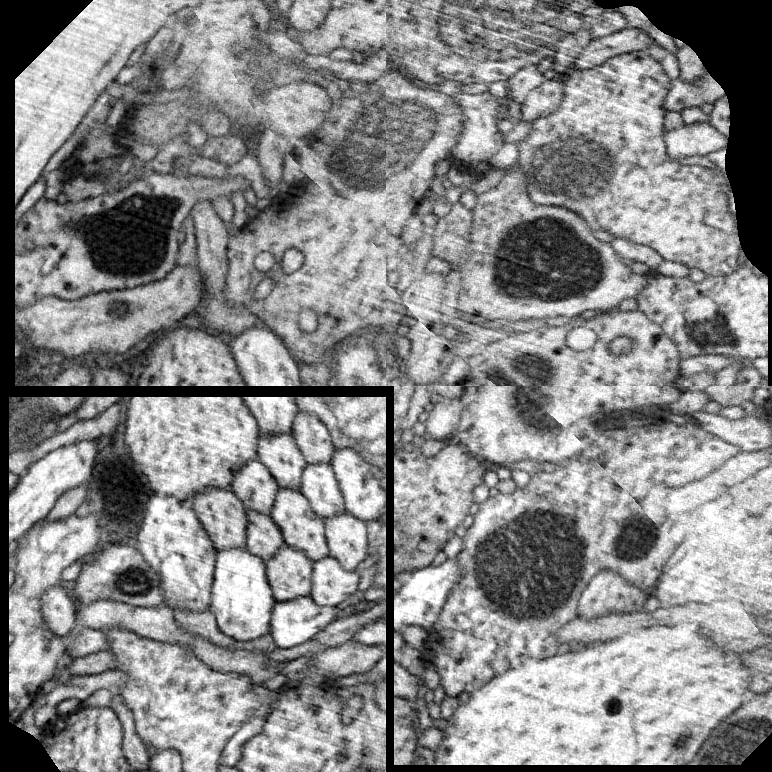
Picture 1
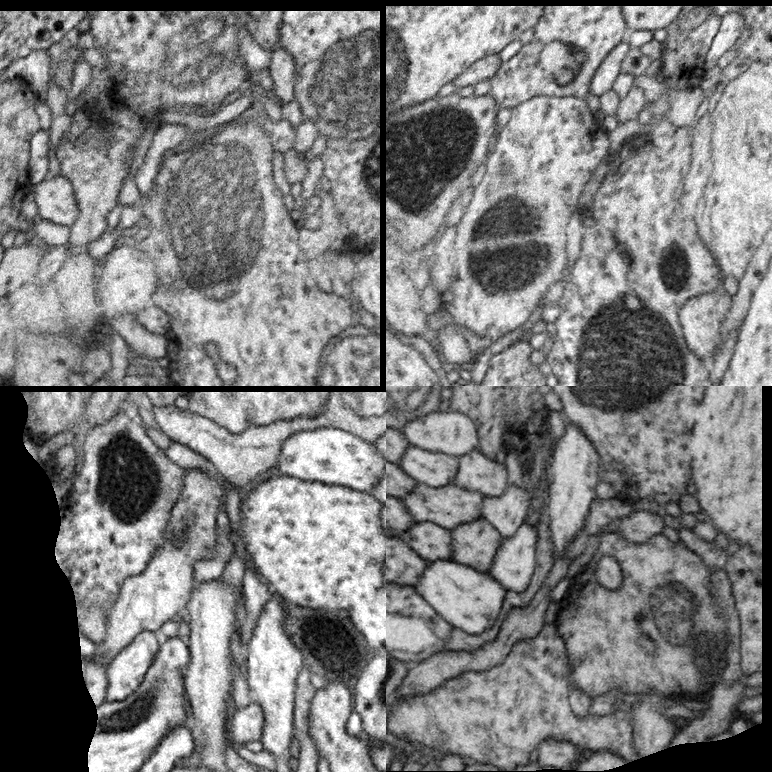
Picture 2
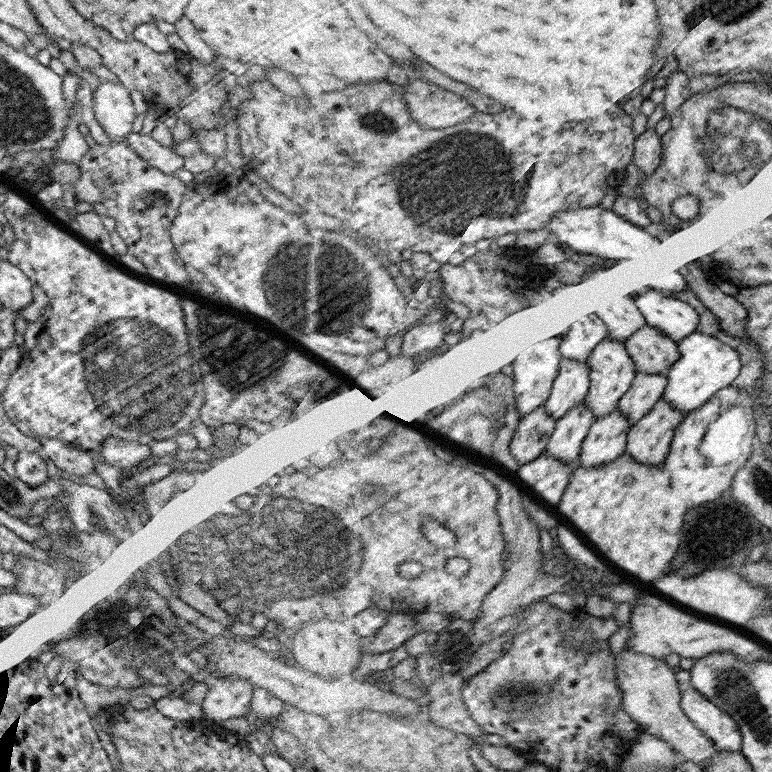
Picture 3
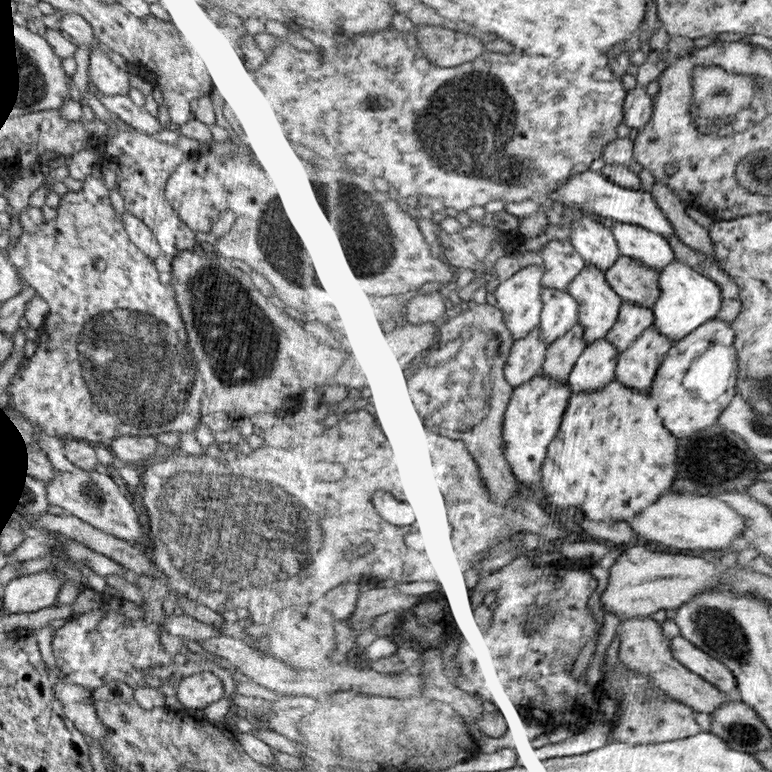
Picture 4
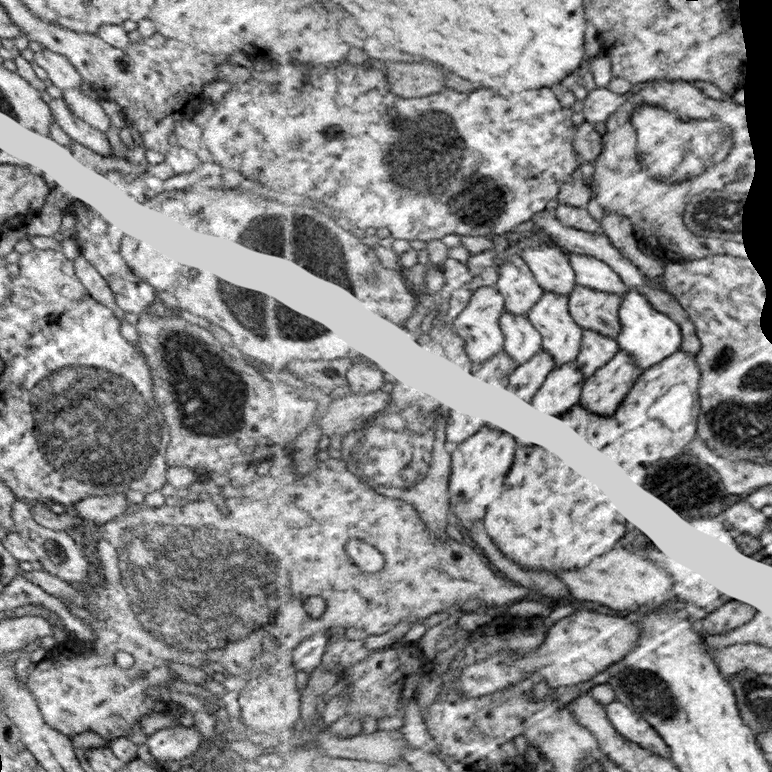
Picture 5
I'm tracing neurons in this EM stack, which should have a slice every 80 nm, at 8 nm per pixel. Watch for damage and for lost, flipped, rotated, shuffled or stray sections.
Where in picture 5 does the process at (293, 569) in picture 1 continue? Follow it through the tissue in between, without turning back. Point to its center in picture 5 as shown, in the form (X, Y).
(594, 310)

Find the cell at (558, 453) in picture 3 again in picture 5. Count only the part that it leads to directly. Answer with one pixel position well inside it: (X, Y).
(526, 381)

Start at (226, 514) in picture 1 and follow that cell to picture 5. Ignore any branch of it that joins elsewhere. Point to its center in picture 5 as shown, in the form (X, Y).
(603, 394)

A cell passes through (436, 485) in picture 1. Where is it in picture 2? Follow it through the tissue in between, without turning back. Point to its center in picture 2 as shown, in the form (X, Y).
(502, 399)

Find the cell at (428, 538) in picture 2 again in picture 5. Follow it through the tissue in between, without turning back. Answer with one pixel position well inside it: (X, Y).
(598, 348)

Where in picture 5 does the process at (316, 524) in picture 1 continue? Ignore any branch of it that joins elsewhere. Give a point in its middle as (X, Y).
(562, 337)

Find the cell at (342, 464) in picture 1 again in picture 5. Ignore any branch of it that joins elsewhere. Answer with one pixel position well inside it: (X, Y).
(480, 324)

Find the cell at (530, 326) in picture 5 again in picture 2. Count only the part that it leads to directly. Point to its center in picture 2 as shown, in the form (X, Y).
(433, 471)

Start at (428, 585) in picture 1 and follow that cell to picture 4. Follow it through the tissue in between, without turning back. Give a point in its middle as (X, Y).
(590, 191)

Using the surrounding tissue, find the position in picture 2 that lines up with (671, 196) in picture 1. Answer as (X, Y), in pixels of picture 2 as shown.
(445, 10)

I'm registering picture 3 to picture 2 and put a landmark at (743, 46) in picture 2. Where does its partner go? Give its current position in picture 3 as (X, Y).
(165, 18)

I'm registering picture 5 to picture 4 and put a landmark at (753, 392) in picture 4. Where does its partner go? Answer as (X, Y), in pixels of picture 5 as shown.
(716, 425)

